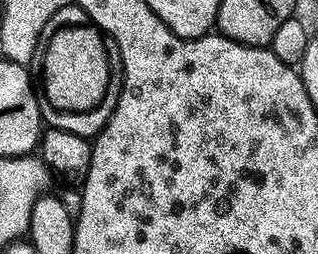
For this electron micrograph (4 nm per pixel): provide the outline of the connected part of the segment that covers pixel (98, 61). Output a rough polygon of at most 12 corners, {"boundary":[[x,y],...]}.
{"boundary":[[85,17],[42,37],[45,104],[87,113],[111,88],[107,38]]}

